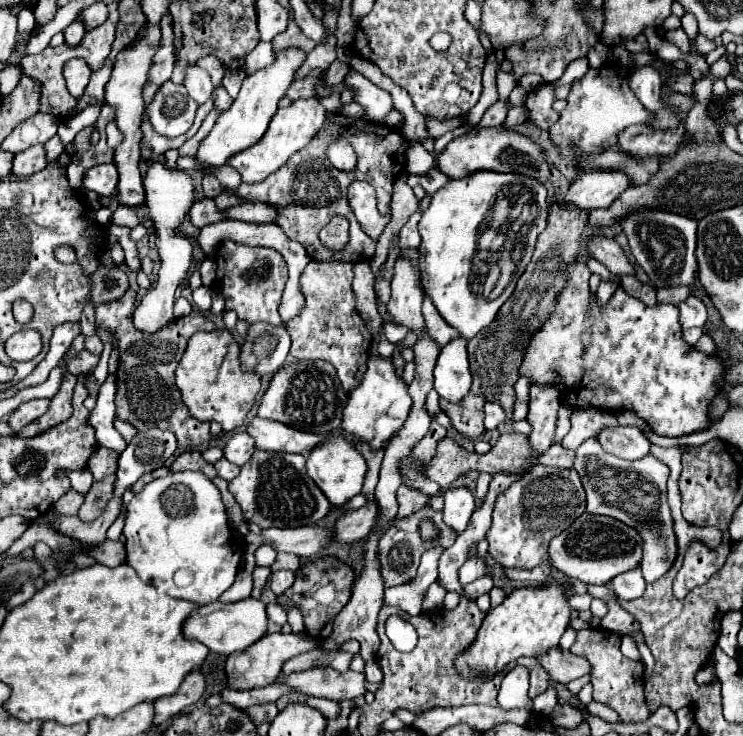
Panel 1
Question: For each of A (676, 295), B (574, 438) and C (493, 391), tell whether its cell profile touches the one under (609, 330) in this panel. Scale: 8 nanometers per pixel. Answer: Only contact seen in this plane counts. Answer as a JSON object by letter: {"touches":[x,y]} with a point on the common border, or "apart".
{"A":{"touches":[668,303]},"B":{"touches":[596,408]},"C":{"touches":[547,319]}}

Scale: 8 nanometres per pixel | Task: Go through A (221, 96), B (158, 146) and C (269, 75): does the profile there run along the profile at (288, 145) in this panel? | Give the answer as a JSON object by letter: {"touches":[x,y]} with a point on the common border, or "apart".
{"A":"apart","B":"apart","C":{"touches":[257,141]}}

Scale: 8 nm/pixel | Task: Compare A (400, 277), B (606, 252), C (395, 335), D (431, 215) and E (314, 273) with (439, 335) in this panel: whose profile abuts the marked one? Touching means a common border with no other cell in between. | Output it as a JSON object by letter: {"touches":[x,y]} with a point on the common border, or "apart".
{"A":{"touches":[422,312]},"B":"apart","C":"apart","D":{"touches":[441,315]},"E":"apart"}

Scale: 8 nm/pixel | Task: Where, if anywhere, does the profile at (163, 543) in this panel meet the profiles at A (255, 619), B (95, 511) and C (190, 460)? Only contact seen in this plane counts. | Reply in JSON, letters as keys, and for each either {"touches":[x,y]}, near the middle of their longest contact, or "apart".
{"A":{"touches":[209,603]},"B":"apart","C":{"touches":[193,470]}}

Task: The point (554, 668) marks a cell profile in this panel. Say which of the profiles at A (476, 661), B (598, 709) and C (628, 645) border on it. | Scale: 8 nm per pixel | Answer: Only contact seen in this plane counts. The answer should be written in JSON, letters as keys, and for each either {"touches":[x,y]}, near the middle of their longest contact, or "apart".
{"A":{"touches":[547,650]},"B":"apart","C":"apart"}

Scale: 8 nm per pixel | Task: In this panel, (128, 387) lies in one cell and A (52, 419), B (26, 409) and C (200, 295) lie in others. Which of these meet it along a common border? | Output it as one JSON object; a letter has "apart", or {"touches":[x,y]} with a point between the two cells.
{"A":"apart","B":"apart","C":{"touches":[199,310]}}

